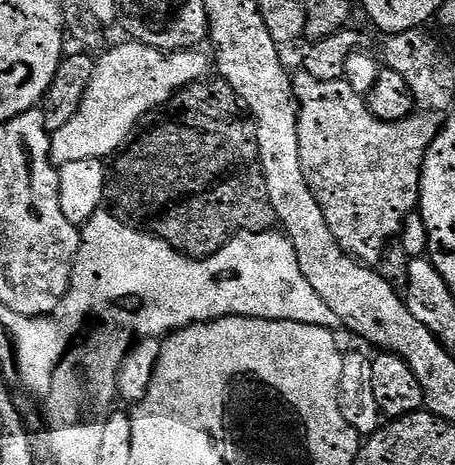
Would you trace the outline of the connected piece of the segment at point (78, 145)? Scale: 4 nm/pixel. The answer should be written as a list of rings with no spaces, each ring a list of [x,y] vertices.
[[[127,41],[98,54],[89,91],[85,91],[77,115],[51,134],[51,162],[55,166],[77,163],[77,159],[110,158],[128,144],[144,117],[154,113],[180,89],[208,76],[209,57],[199,53],[203,51],[167,52],[139,41]]]

